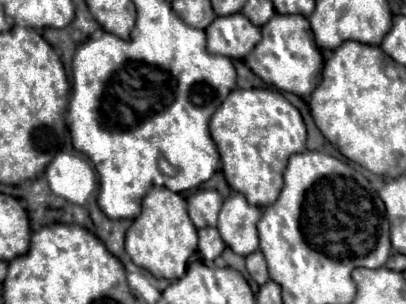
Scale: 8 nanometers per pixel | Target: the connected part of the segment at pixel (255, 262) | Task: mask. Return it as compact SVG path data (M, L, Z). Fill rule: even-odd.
M260 250L252 252L250 256L246 256L246 268L250 272L250 276L258 282L258 284L266 284L270 280L268 276L268 268L266 268L266 260L262 256Z

